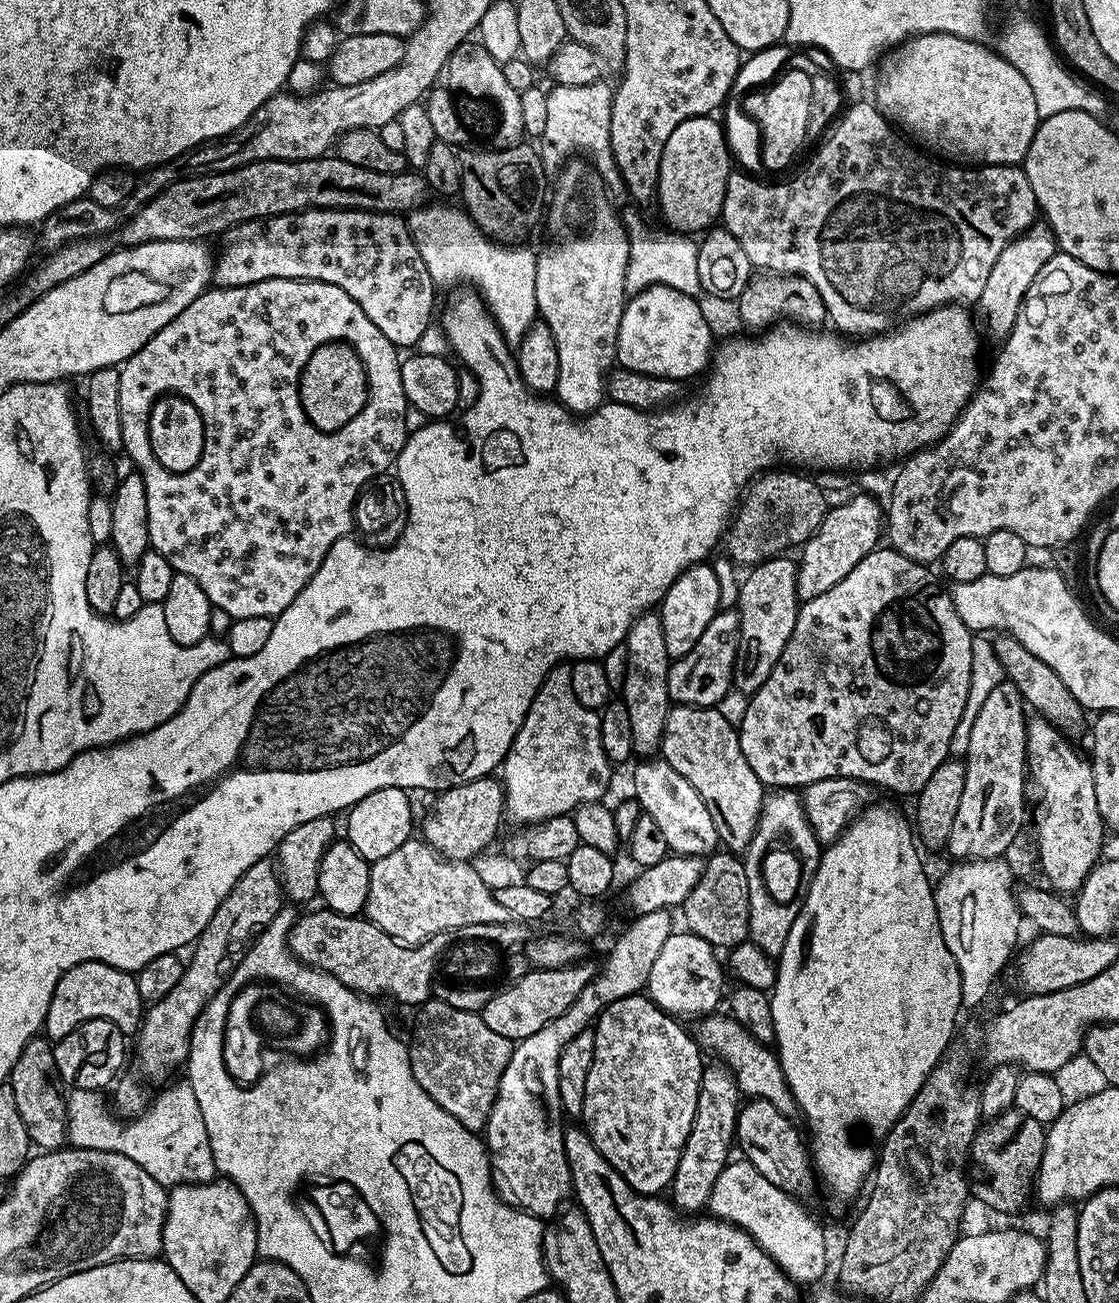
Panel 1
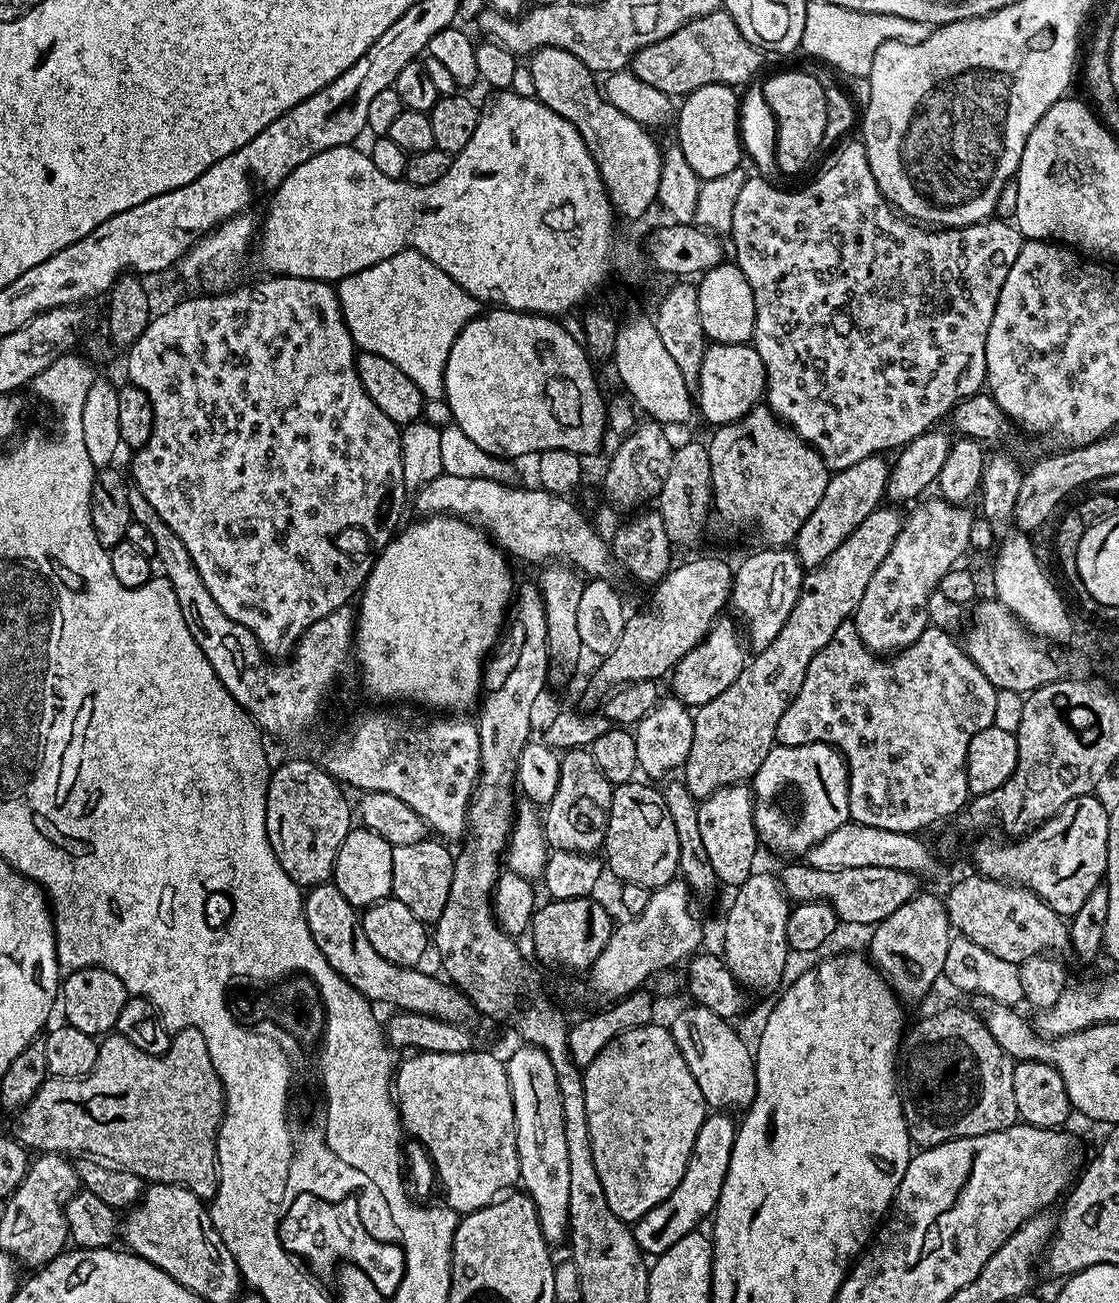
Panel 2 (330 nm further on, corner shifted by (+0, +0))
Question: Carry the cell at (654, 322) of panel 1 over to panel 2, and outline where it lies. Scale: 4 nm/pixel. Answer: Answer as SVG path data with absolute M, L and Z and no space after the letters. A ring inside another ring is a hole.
M751 343L714 344L704 350L702 370L698 385L698 410L712 423L712 426L729 424L740 420L751 408L761 403L766 392L768 372L764 369L758 350Z

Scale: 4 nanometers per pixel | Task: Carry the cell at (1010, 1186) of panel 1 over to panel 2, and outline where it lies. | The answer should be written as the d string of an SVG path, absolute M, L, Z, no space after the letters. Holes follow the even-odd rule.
M940 1008L937 1012L932 1012L929 1016L922 1017L913 1028L911 1025L905 1031L900 1041L900 1051L898 1053L898 1087L900 1090L902 1114L908 1127L908 1137L912 1139L913 1145L917 1149L933 1148L947 1140L957 1140L963 1136L994 1134L1017 1124L1020 1120L1020 1115L1018 1114L1018 1102L1014 1102L1015 1069L1016 1064L1012 1057L1006 1054L1006 1050L1002 1050L1002 1046L998 1046L998 1042L994 1042L994 1034L990 1034L988 1027L984 1025L983 1020L980 1019L979 1015L973 1009L971 1012L968 1008Z

